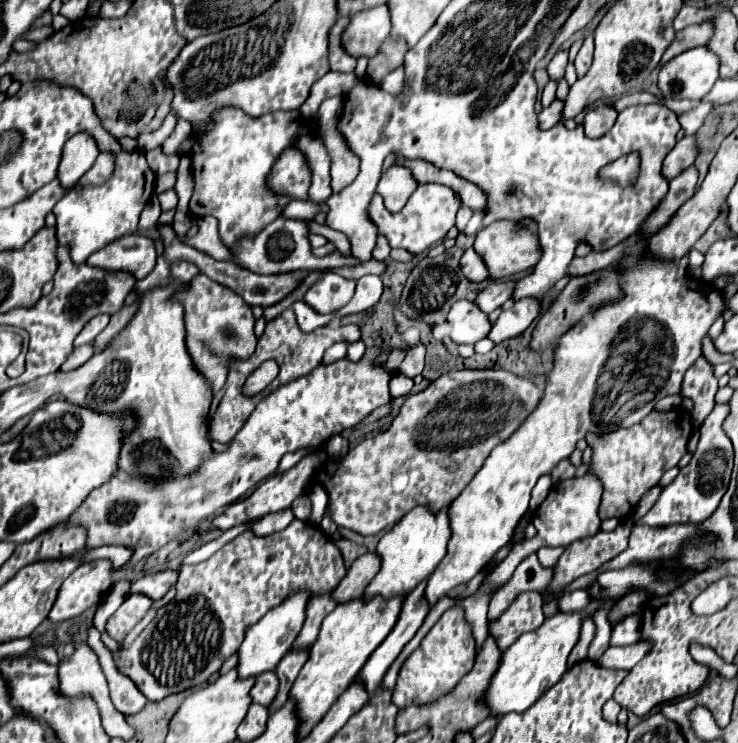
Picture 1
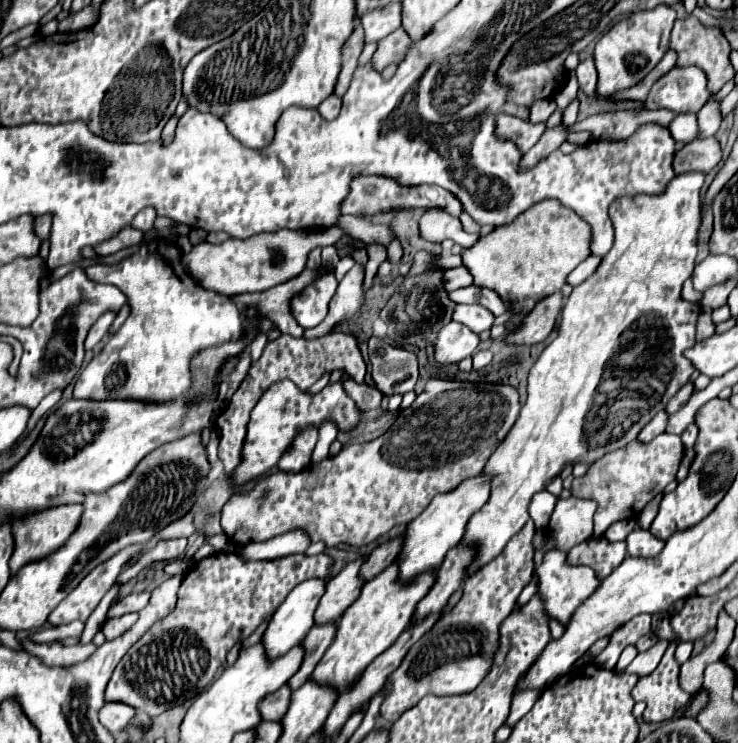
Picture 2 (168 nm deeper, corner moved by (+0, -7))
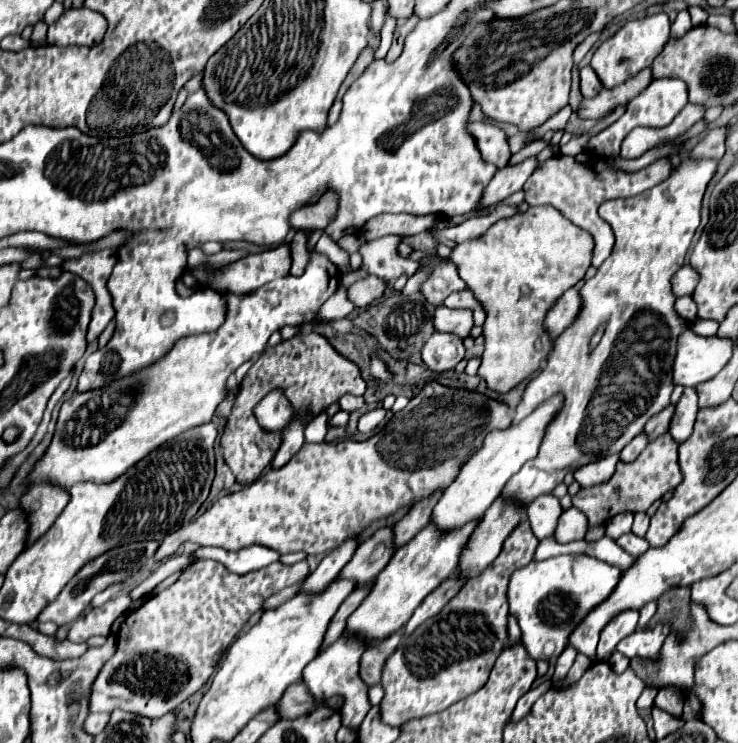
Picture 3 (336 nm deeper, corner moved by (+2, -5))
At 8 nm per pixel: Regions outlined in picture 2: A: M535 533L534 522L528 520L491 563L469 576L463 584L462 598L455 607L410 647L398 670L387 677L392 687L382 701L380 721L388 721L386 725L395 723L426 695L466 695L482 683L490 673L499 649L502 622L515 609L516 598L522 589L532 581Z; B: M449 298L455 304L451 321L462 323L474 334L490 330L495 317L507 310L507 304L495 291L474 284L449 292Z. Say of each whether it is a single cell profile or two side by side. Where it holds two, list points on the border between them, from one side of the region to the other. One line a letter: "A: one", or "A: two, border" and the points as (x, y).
A: one
B: two, border (455, 304), (481, 304), (494, 317)

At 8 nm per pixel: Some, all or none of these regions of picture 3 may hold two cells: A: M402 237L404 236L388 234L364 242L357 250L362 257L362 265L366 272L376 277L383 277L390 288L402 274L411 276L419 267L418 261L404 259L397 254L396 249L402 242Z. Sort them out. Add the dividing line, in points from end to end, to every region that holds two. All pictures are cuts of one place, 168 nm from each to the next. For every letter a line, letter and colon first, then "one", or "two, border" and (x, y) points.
A: one

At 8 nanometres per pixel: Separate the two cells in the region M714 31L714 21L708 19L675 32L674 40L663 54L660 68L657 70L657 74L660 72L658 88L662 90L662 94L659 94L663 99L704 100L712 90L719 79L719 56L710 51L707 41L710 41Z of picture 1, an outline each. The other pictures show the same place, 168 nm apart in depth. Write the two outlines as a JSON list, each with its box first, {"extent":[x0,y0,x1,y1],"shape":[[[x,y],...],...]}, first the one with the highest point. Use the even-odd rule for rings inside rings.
[{"extent":[660,19,714,65],"shape":[[[708,19],[699,24],[691,24],[687,28],[675,32],[674,40],[667,48],[666,53],[663,54],[660,65],[665,64],[671,58],[675,58],[678,54],[686,52],[686,50],[707,45],[707,41],[710,41],[712,35],[714,35],[714,31],[714,21]]]},{"extent":[657,45,719,99],"shape":[[[707,45],[678,54],[657,70],[663,99],[705,99],[719,79],[719,56]]]}]

